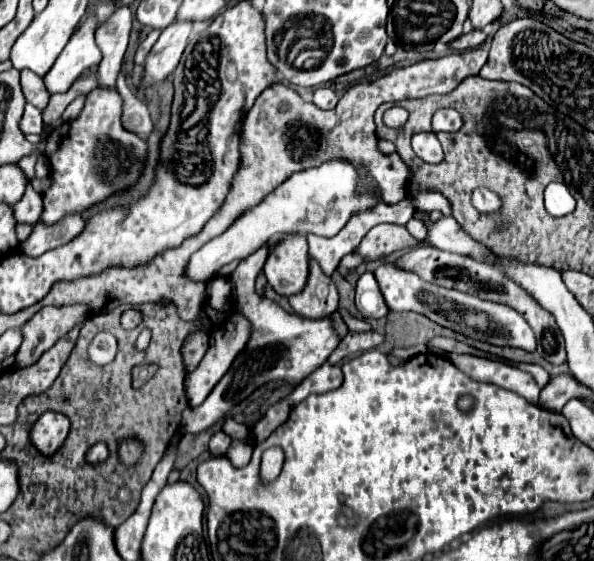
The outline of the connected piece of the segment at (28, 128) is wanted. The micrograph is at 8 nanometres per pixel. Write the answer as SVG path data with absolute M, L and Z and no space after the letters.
M26 104L24 116L20 120L20 130L22 134L42 134L42 112L36 106Z

